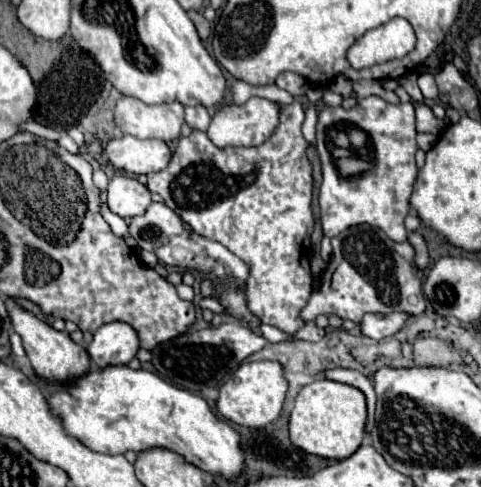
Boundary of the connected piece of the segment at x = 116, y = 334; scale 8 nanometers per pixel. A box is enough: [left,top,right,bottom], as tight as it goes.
[88,323,140,367]

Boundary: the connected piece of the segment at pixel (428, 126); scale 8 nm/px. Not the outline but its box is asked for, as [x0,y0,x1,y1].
[416,103,446,135]

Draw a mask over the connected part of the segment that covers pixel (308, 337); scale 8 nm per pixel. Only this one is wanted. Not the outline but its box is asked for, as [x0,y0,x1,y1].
[294,321,320,341]

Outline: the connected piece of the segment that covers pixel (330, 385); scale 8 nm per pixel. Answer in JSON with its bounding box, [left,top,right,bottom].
[288,377,366,459]

